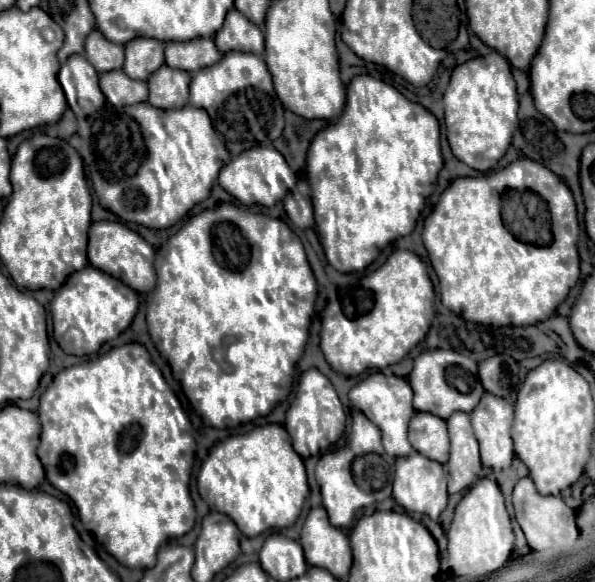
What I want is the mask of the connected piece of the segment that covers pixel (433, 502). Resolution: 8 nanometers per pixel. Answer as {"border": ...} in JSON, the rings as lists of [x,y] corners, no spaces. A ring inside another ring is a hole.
{"border":[[[413,452],[407,458],[399,458],[395,464],[395,482],[393,482],[393,498],[399,506],[403,506],[409,512],[427,514],[431,520],[437,520],[439,514],[447,506],[447,482],[445,482],[445,470],[443,464],[429,460],[427,456]]]}

